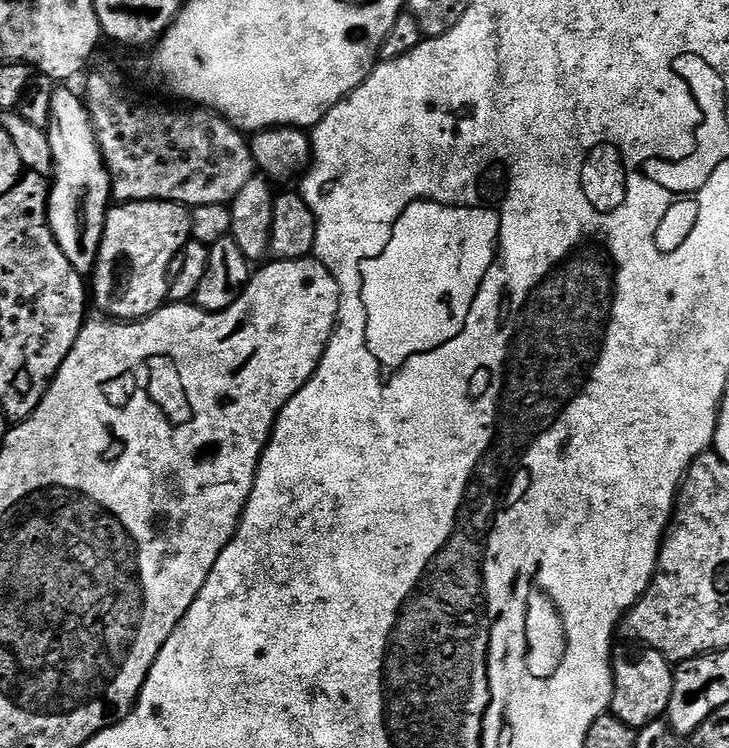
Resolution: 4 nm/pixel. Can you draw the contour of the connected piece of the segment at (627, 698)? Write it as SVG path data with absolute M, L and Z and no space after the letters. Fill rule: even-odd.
M641 647L639 651L637 656L617 655L613 659L614 690L610 709L611 715L637 730L661 719L667 713L670 693L674 690L674 668L669 660L653 648Z

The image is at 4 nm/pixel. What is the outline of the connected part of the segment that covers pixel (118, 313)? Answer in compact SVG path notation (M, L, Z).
M130 200L109 207L96 267L90 277L90 296L94 308L96 304L100 311L97 313L117 322L131 322L152 316L164 307L170 269L191 234L192 213L183 204L169 200Z

